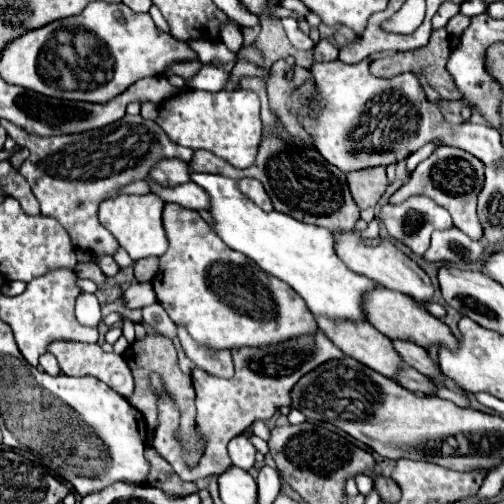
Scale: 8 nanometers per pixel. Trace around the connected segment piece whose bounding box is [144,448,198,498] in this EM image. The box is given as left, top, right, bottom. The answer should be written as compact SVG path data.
M148 448L148 462L150 462L150 474L148 474L148 480L144 482L144 486L160 488L162 492L166 492L166 496L172 496L172 498L180 498L180 496L198 492L196 484L182 482L174 474L170 464L164 458L160 458L152 448Z

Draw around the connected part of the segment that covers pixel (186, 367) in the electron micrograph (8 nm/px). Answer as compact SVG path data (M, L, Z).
M177 338L173 339L173 343L175 344L177 349L179 366L185 374L190 375L192 370L194 369L194 365L192 361L185 355L181 344L178 341L179 340Z

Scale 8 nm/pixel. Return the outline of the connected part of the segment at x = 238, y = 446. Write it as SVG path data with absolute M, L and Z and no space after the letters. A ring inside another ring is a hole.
M240 434L240 436L230 440L228 454L232 458L232 464L242 468L242 470L250 470L254 466L256 448L252 446L252 442L250 442L250 438L246 434Z

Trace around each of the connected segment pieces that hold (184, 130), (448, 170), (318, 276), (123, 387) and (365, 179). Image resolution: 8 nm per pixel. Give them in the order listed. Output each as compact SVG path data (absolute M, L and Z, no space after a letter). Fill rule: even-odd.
M192 88L182 90L160 104L156 124L164 128L168 138L176 144L192 150L208 150L238 168L248 168L254 164L262 138L258 94L242 88L230 92L202 92Z
M442 146L442 148L436 148L424 162L418 164L418 168L410 176L410 180L390 198L390 202L400 204L408 196L416 196L416 194L430 196L438 206L442 206L450 212L456 228L460 228L472 240L480 240L482 228L480 228L480 222L476 216L476 196L478 196L482 184L484 184L484 164L476 156L472 156L460 148Z
M192 172L191 180L202 186L210 196L212 230L222 242L254 260L264 272L286 282L294 292L302 296L312 314L346 320L366 320L362 312L362 294L374 288L374 282L366 276L352 272L334 252L334 238L326 228L304 224L282 212L264 212L250 202L232 178L220 174Z
M58 340L48 346L48 352L56 356L58 366L68 376L94 376L108 384L124 398L132 396L134 382L124 358L114 352L104 352L98 344Z
M368 168L368 170L350 172L348 186L350 186L352 198L360 210L364 210L368 206L376 206L388 186L386 170L384 168Z

